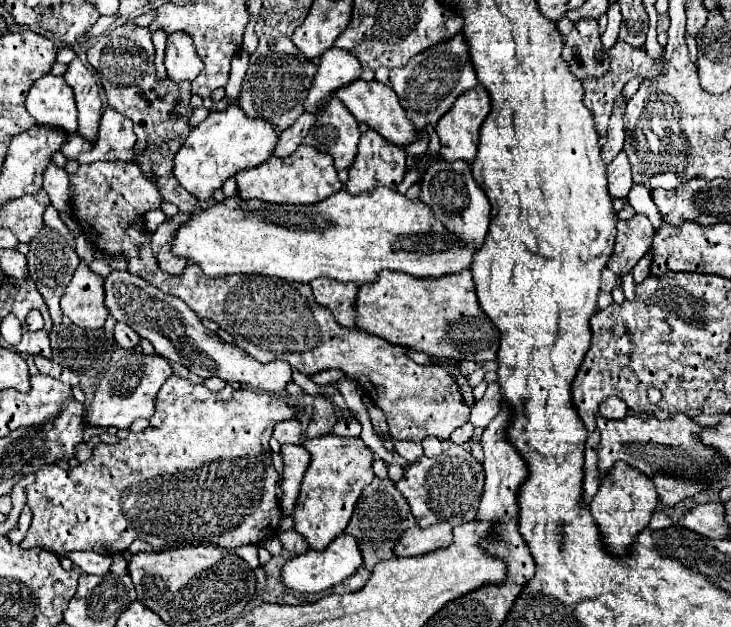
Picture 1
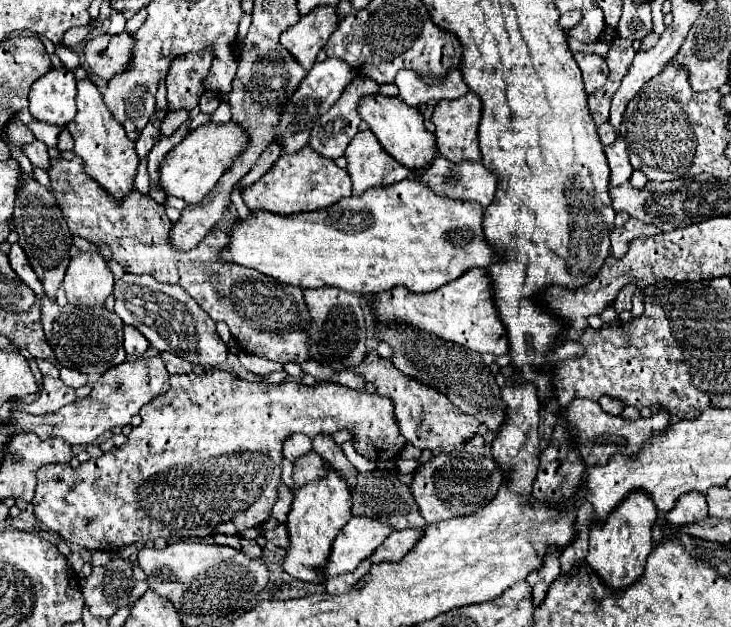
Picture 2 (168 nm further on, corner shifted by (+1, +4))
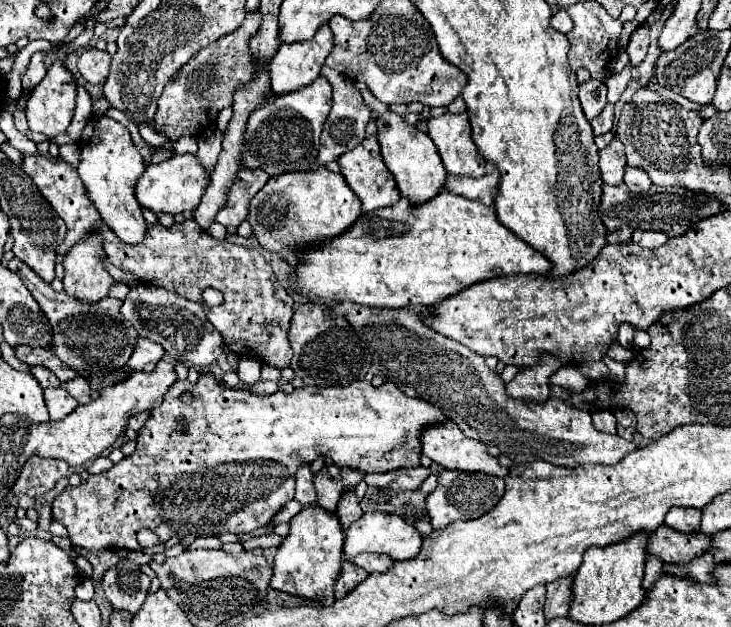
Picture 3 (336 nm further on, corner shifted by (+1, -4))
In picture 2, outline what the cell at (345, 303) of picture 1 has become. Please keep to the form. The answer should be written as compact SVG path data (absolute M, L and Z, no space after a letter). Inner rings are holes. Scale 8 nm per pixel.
M315 288L315 290L303 290L305 304L309 308L311 324L305 332L307 344L309 344L309 356L311 360L333 368L335 372L355 368L363 362L367 356L365 350L365 316L361 310L361 296L337 290L337 288Z

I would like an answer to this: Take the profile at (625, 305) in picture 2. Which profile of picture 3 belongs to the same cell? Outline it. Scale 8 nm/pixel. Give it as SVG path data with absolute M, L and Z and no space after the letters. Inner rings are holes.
M623 322L623 324L619 326L617 340L619 340L619 344L621 344L623 348L631 348L631 342L633 342L633 326L627 324L627 322Z

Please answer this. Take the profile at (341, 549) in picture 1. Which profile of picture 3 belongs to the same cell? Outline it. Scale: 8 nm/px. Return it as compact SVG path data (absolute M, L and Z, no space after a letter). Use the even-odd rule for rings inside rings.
M369 512L369 514L363 514L345 530L343 558L347 562L353 562L353 558L359 556L361 552L383 552L383 554L395 556L395 560L409 560L419 552L421 540L423 540L421 534L413 526L403 522L399 516L389 516L385 512Z

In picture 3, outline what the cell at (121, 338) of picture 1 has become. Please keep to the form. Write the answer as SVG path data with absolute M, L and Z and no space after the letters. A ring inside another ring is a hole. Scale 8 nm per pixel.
M139 338L127 366L133 370L153 370L163 354L165 352L161 352L161 348L157 344L153 344L151 340Z

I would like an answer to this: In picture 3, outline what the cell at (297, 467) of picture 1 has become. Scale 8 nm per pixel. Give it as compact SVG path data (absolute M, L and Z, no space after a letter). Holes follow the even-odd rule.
M353 468L349 472L351 474L347 474L347 476L341 474L339 478L331 478L329 474L323 474L323 470L313 474L313 486L315 486L315 492L317 492L317 504L321 508L335 512L341 492L349 490L349 488L355 488L363 480L361 472L355 472Z

